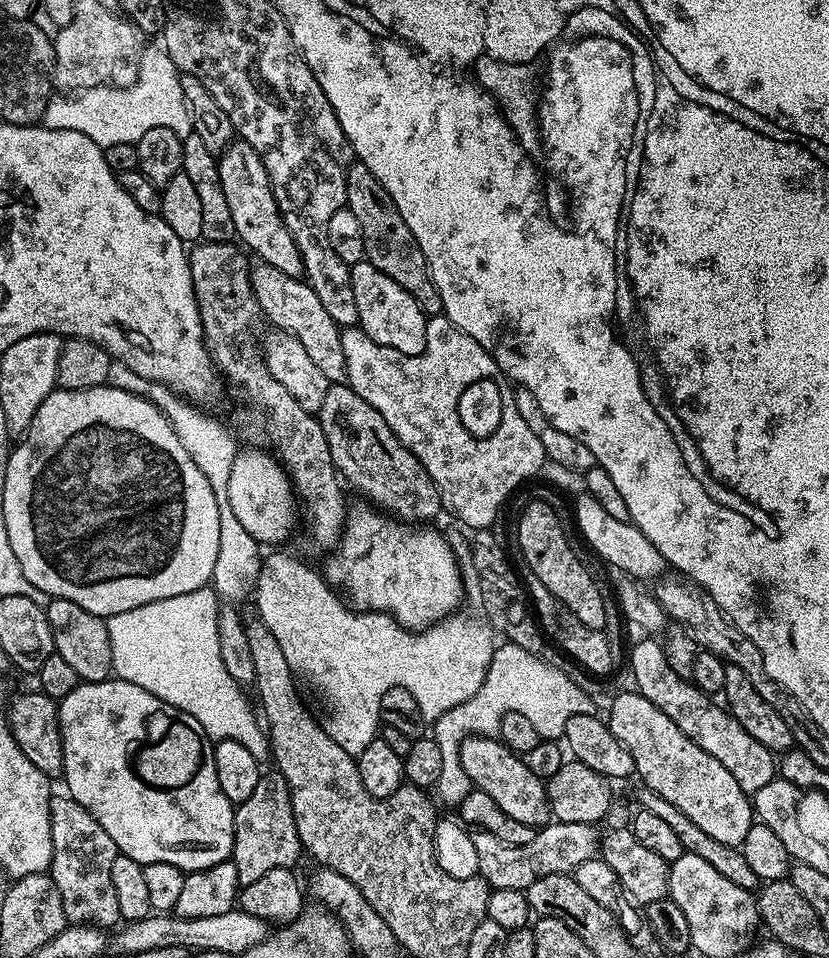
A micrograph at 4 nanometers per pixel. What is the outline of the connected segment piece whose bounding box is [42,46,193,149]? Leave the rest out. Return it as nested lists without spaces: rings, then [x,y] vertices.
[[[145,47],[140,54],[136,81],[129,88],[85,88],[79,94],[56,94],[44,111],[43,127],[54,130],[78,130],[90,142],[106,149],[119,144],[135,144],[154,126],[166,126],[174,134],[193,135],[192,119],[182,94],[181,73],[163,47]]]

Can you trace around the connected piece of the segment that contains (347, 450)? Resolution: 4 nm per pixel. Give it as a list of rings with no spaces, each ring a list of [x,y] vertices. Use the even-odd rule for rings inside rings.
[[[329,383],[318,419],[322,426],[322,434],[326,434],[326,446],[330,446],[330,458],[334,462],[337,473],[343,477],[349,489],[350,487],[357,488],[364,495],[361,497],[365,501],[381,509],[390,510],[393,517],[401,518],[406,522],[432,522],[432,519],[442,512],[440,495],[434,486],[434,478],[426,474],[426,466],[422,466],[422,462],[414,458],[409,448],[402,446],[394,430],[386,426],[386,418],[382,418],[382,414],[378,414],[378,410],[374,410],[374,406],[366,402],[366,398],[358,398],[358,394],[354,394],[354,390],[348,387],[347,383]]]

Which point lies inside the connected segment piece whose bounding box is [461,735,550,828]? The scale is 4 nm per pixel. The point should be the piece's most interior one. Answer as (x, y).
(493, 768)

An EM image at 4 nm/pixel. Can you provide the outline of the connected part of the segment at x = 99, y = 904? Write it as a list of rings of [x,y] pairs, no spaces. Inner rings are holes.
[[[56,794],[53,795],[52,801],[50,801],[50,838],[52,839],[52,866],[50,875],[54,886],[58,886],[58,894],[62,894],[62,910],[66,910],[68,924],[94,924],[105,930],[115,929],[121,923],[121,919],[120,911],[118,910],[118,897],[114,895],[114,882],[110,879],[110,866],[114,863],[114,858],[118,853],[114,846],[114,841],[110,839],[110,834],[106,834],[106,830],[102,830],[102,826],[98,826],[96,819],[82,806],[78,806],[78,802],[74,802],[71,796],[67,794],[61,794],[61,796],[60,794]]]

